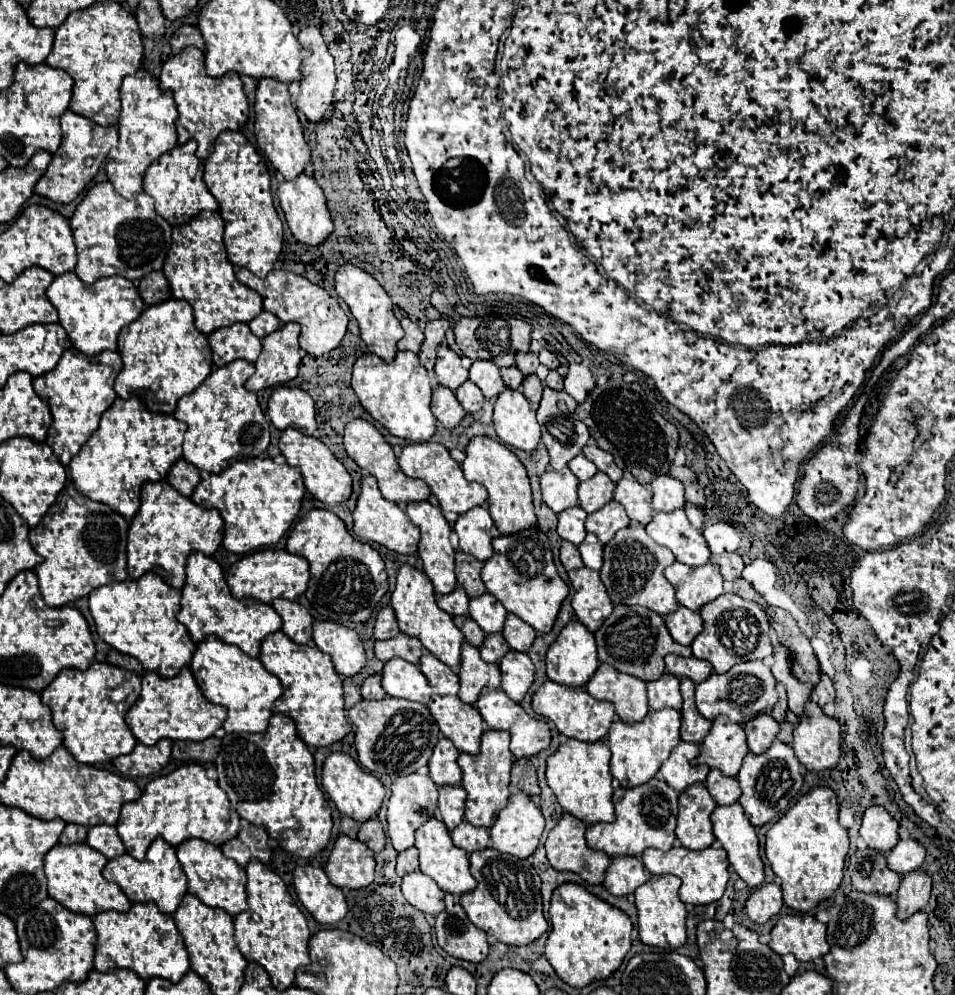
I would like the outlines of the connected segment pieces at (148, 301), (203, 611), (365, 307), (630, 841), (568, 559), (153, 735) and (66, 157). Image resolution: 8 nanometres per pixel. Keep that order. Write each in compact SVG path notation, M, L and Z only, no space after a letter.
M155 271L155 273L149 273L147 277L143 277L139 281L139 293L141 293L145 305L157 305L157 303L163 303L173 297L171 287L161 271Z
M191 553L187 559L187 581L181 591L181 611L177 621L187 627L195 643L215 635L229 645L237 645L249 657L259 657L261 641L281 629L281 617L271 605L253 599L235 599L227 587L221 565L203 553Z
M345 263L335 273L335 289L337 289L337 295L347 303L351 315L357 319L361 339L363 339L367 351L375 353L385 363L391 363L397 355L397 343L403 337L403 329L401 329L399 319L393 315L393 303L391 303L389 295L385 293L385 289L369 273L361 271L359 267L355 267L351 263Z
M651 779L633 789L619 787L613 793L615 821L597 823L597 825L589 827L587 845L593 851L605 851L609 857L621 857L621 855L639 857L649 847L669 851L675 843L677 797L679 797L679 793L675 793L663 779Z
M563 541L563 543L561 543L559 561L561 561L561 565L565 567L565 571L583 567L583 561L581 561L581 557L579 557L579 549L577 549L573 543L569 543L569 541Z
M183 667L173 679L161 679L157 677L157 673L145 673L139 701L135 701L135 705L127 711L125 721L143 745L155 745L159 739L203 741L207 737L213 737L215 731L223 727L225 717L227 709L207 701L191 669Z
M73 111L63 113L61 115L61 147L53 155L53 161L49 163L45 175L37 181L35 193L55 203L75 201L83 193L83 189L91 183L91 179L97 175L101 165L105 163L109 149L115 145L117 145L115 127L99 127L93 121L79 117Z

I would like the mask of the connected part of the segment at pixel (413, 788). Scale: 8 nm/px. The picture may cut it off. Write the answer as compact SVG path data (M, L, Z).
M411 773L405 777L397 777L391 783L387 823L389 823L389 837L397 853L415 845L415 831L419 829L419 825L423 825L423 821L435 817L435 811L437 811L437 785L427 775Z

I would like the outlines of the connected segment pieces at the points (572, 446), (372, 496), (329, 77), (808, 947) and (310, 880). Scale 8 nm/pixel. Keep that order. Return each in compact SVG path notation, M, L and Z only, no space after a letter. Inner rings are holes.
M545 387L543 389L543 399L541 399L541 405L537 409L537 421L541 423L541 431L543 431L543 443L549 451L549 467L559 471L563 467L567 467L567 463L577 457L581 451L583 451L583 445L587 445L587 439L589 439L589 429L581 423L581 421L575 421L573 419L573 413L575 413L575 399L571 395L567 395L565 391L555 391L555 389L549 389ZM565 421L573 421L575 423L575 429L567 429Z
M371 475L363 477L361 485L363 485L361 495L359 495L359 501L357 501L357 509L353 513L355 535L361 537L367 543L373 541L373 543L379 543L379 545L383 545L391 551L397 551L397 553L403 553L403 555L415 555L417 545L419 545L419 527L415 527L411 523L407 513L403 509L399 509L397 503L391 503L391 501L383 499L375 477L371 477Z
M313 25L301 29L301 33L299 33L299 43L301 43L305 49L309 49L311 55L309 55L309 57L303 61L303 65L301 65L301 73L303 73L303 79L301 79L301 95L297 97L295 105L297 105L297 109L307 117L307 121L319 123L319 121L325 117L329 105L333 103L333 89L335 89L335 81L337 81L333 57L331 57L331 53L327 51L327 45L325 45L325 41L323 41L323 37L321 37L321 31L319 31L317 27L313 27Z
M785 915L771 931L769 947L779 955L795 955L797 961L815 961L829 951L825 925L813 915Z
M297 867L293 873L293 885L303 907L321 925L333 925L347 915L343 891L329 883L321 867Z

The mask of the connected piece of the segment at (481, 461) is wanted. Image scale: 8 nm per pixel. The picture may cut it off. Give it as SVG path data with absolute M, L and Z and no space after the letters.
M475 437L469 441L465 455L467 457L461 465L465 479L477 481L485 485L485 489L489 491L489 513L493 517L493 523L499 535L513 535L513 533L519 533L523 529L537 525L529 477L527 477L523 463L515 457L515 453L511 453L499 441L493 441L489 437Z

